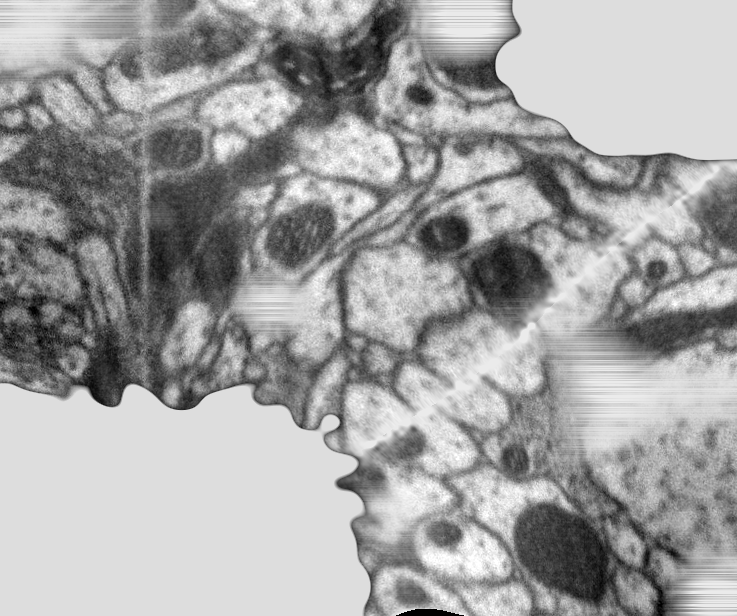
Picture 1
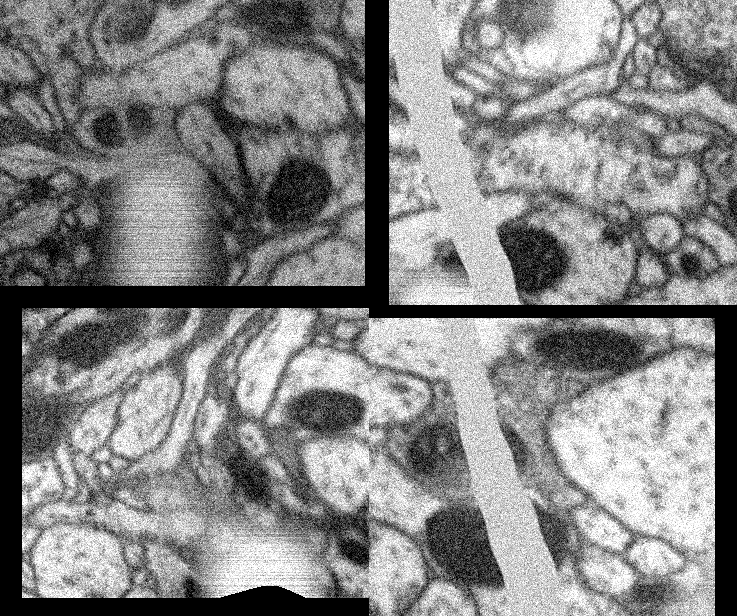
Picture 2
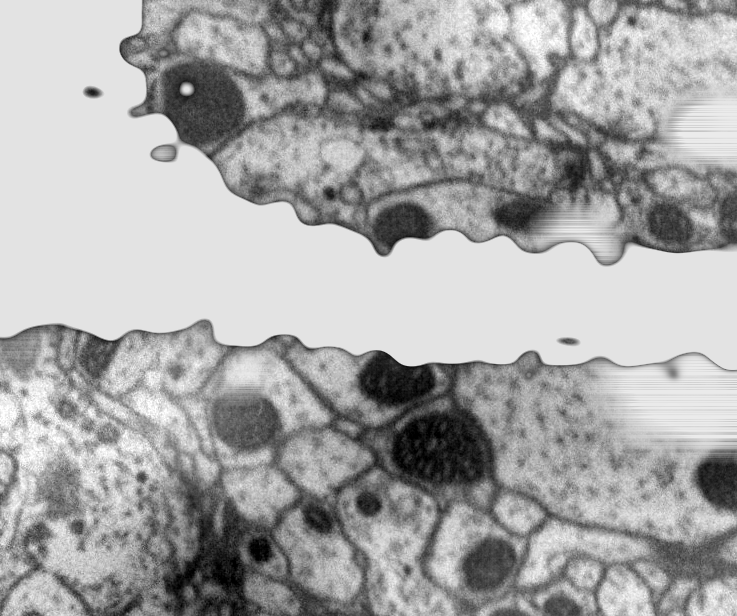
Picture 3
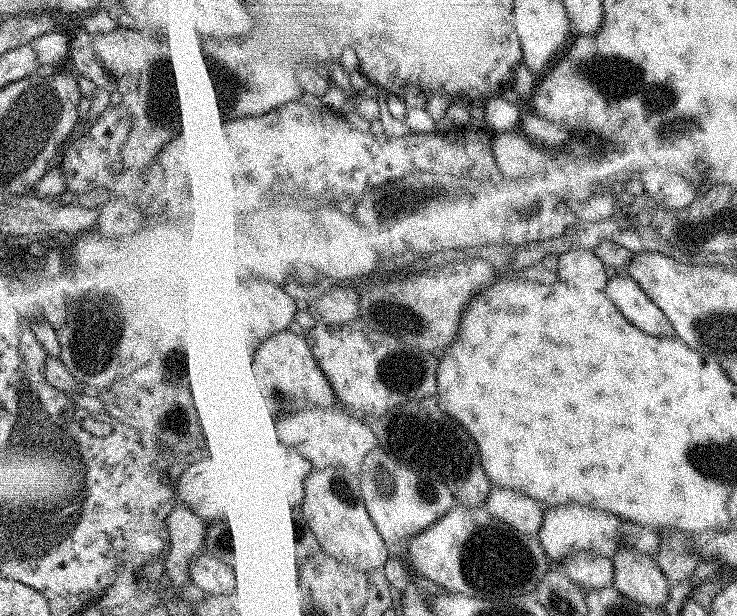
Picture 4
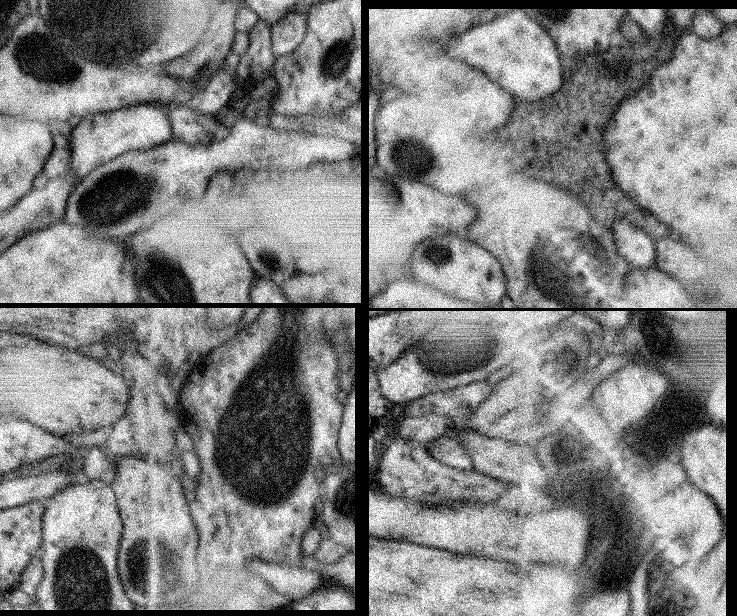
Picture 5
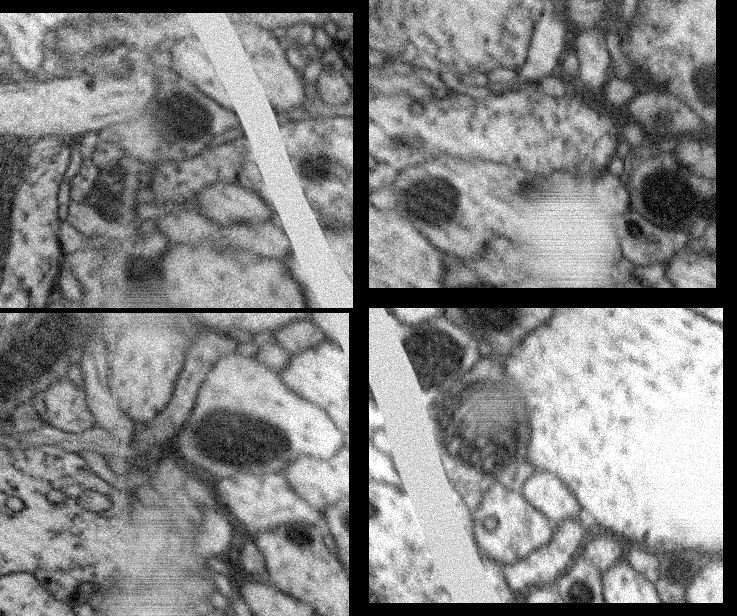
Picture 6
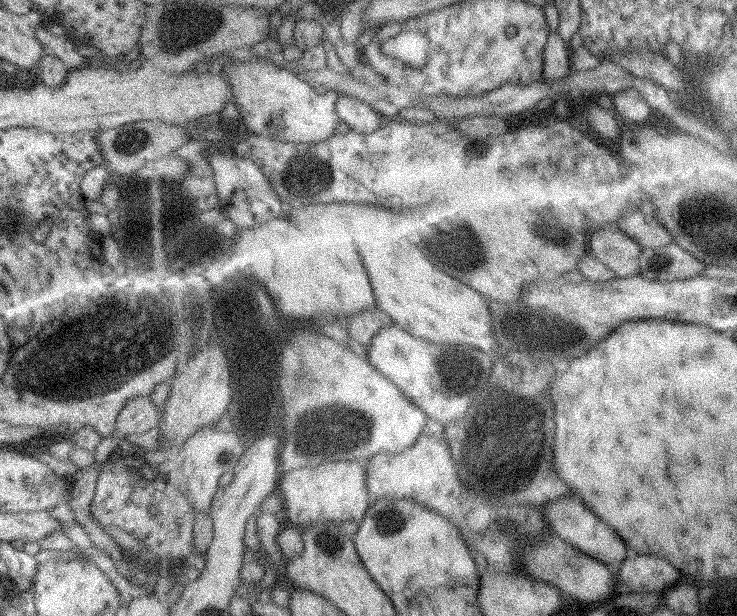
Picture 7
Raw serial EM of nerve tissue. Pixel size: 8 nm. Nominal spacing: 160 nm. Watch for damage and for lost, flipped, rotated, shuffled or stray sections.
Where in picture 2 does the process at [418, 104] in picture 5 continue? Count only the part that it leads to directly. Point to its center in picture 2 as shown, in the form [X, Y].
[330, 395]

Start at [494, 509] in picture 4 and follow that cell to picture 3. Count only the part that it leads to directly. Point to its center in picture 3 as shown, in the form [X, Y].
[518, 514]

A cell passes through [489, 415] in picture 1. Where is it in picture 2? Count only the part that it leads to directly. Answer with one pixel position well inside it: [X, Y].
[375, 395]

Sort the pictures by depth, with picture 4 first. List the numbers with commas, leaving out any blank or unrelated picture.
4, 3, 6, 7, 2, 1, 5

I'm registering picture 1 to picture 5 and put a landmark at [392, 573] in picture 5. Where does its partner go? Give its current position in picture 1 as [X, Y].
[14, 270]

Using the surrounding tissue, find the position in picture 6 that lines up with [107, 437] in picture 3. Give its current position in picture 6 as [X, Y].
[65, 453]

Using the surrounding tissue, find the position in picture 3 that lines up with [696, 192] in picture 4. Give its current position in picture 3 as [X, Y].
[675, 187]

